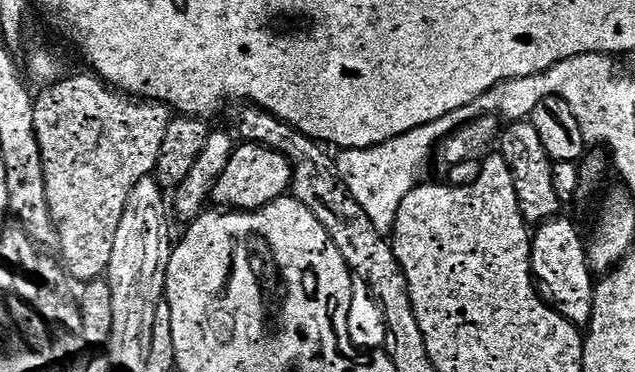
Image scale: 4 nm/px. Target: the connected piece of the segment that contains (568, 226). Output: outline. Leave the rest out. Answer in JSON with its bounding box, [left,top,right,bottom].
[529,219,594,326]

